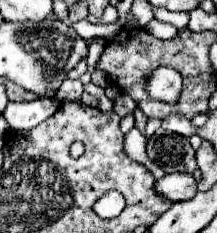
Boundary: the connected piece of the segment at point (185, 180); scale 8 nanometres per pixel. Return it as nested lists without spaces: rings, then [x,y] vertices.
[[[170,173],[154,183],[154,189],[170,201],[184,201],[196,195],[196,179],[190,173]]]

